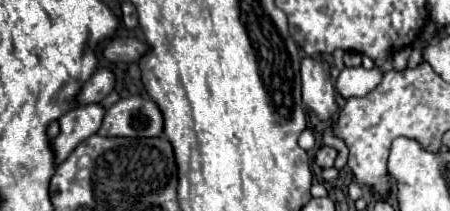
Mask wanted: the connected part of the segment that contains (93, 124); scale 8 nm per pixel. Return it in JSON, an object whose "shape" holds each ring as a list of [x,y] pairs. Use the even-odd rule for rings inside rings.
{"shape":[[[88,104],[68,110],[58,120],[60,134],[50,144],[56,156],[54,164],[62,164],[80,142],[84,142],[90,134],[94,134],[100,128],[102,118],[104,118],[104,108],[100,104]]]}

